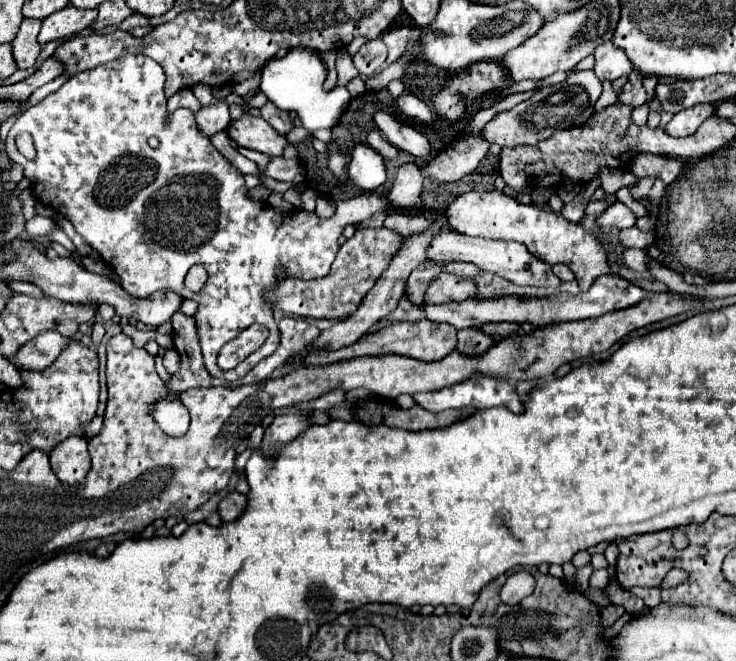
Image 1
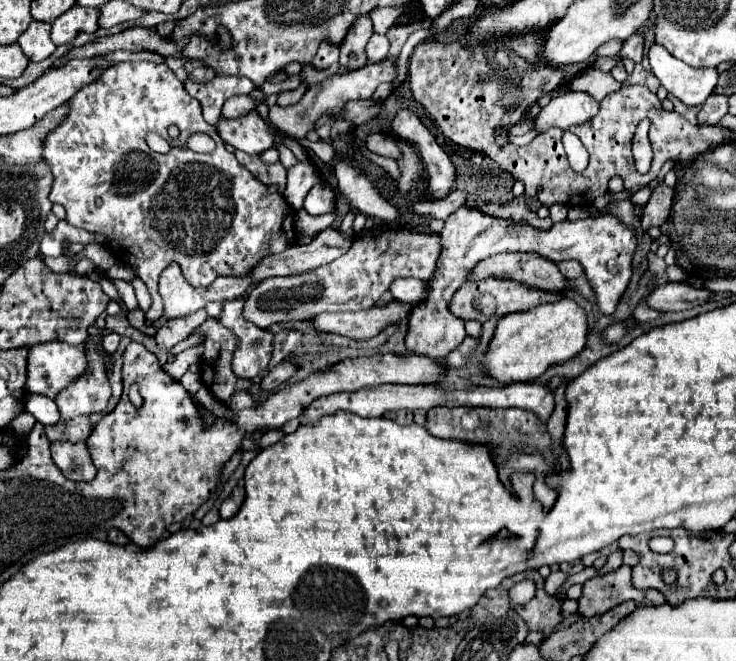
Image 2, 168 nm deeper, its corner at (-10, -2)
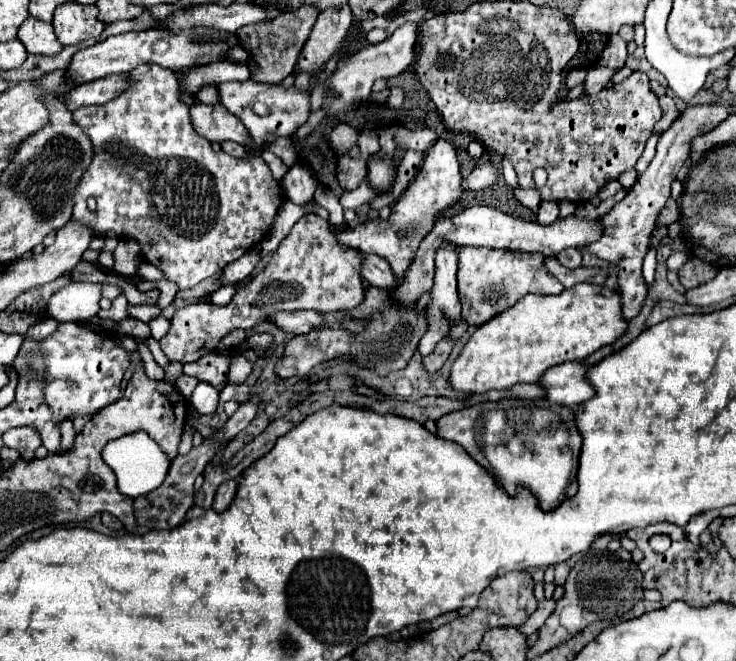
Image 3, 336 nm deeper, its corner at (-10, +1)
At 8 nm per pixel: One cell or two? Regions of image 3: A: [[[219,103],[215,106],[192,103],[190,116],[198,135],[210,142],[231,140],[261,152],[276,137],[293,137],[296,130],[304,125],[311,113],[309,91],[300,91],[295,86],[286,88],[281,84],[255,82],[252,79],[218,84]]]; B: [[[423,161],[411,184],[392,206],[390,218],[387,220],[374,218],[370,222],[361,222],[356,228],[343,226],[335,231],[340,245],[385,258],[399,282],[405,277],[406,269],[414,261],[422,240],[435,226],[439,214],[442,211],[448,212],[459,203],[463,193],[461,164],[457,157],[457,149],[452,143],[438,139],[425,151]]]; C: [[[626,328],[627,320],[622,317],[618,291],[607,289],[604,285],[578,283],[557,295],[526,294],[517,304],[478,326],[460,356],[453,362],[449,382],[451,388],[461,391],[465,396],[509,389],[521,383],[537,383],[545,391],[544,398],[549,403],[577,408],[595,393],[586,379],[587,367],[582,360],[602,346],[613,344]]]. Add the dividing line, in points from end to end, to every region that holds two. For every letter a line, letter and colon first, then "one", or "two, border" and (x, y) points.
A: two, border (218, 103), (221, 103), (239, 119), (250, 136), (252, 147)
B: one
C: two, border (581, 361), (574, 360), (558, 363), (550, 367), (537, 383)

